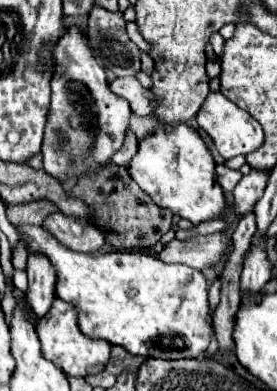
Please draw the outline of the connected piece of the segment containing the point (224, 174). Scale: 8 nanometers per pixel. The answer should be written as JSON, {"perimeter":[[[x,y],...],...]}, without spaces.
{"perimeter":[[[220,164],[220,166],[216,166],[216,176],[218,176],[220,186],[222,186],[226,192],[232,192],[234,186],[240,182],[242,172],[240,172],[240,170],[232,170],[232,168],[228,168],[226,164]]]}

